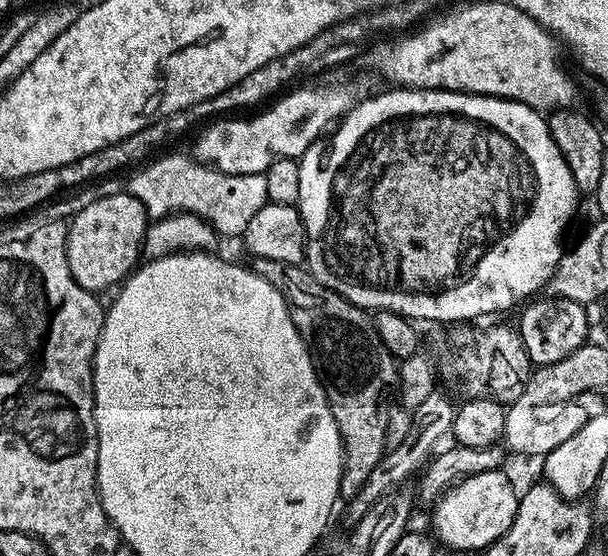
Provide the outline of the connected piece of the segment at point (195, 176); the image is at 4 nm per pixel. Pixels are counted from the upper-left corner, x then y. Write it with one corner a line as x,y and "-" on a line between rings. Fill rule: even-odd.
188,154
186,156
162,156
159,160
153,160
143,163
137,169
139,172
130,181
127,179
124,184
125,191
141,202
151,221
173,216
175,212
187,212
209,223
221,237
241,237
246,231
248,222
256,218
256,210
260,210
268,202
268,182
263,174
224,174
214,168
209,168

